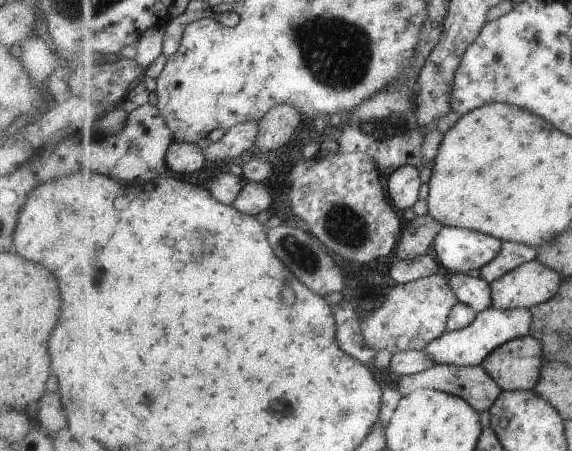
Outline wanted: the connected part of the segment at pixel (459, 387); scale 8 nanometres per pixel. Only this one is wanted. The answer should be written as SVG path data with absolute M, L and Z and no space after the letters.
M437 365L432 369L412 374L403 375L396 383L396 389L403 397L409 396L417 390L433 389L448 392L465 398L479 412L483 410L490 411L495 406L496 400L500 394L505 391L504 388L487 372L483 365L460 367L459 365Z

